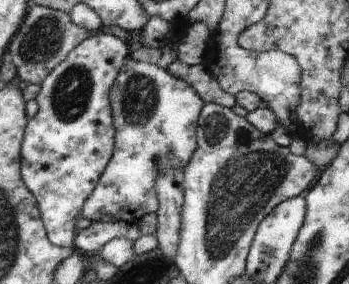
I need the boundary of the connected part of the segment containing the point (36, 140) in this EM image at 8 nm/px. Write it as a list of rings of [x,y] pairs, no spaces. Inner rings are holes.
[[[104,29],[93,33],[47,75],[35,99],[39,112],[24,130],[20,175],[35,197],[49,242],[57,248],[74,247],[75,219],[113,156],[115,129],[109,93],[131,48]]]

